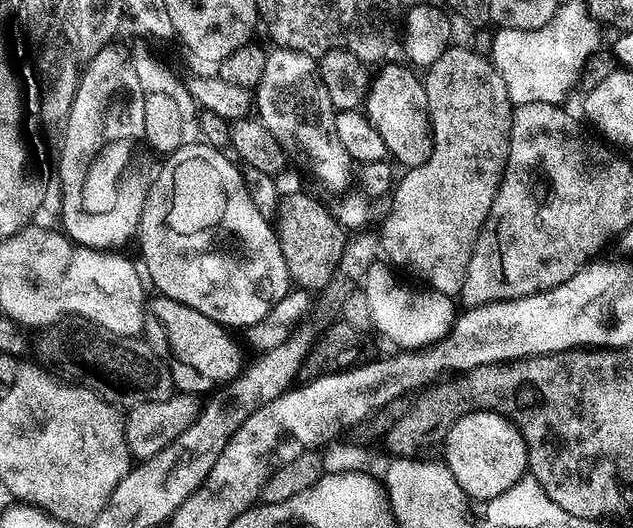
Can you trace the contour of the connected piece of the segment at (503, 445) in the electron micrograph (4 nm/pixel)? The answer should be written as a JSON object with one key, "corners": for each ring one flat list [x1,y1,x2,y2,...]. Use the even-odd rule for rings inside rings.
{"corners":[[475,410,473,414,462,416,462,420,455,422,444,438,443,450,444,465,452,473,454,480,458,480,462,492,466,492,469,499,476,502,489,502,494,496,502,496,502,492,506,492,518,479,525,477,528,468,528,449,520,431,501,414,491,414,488,410]]}

